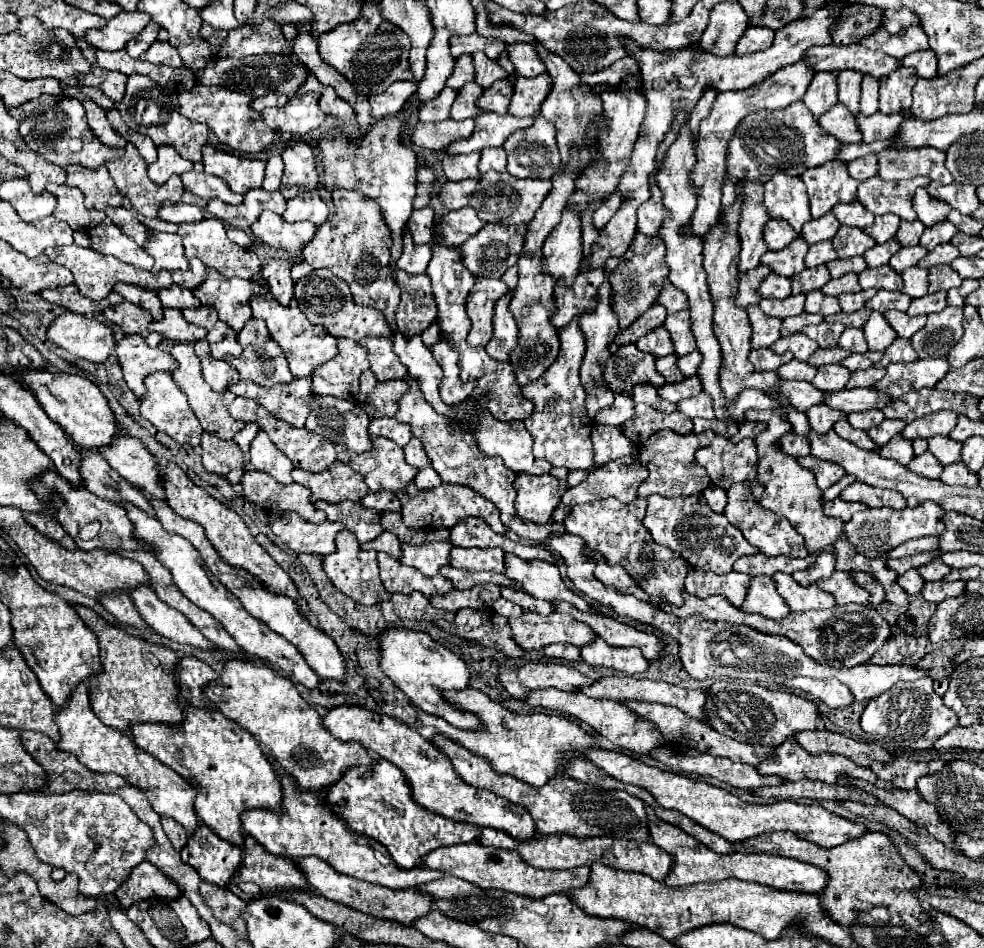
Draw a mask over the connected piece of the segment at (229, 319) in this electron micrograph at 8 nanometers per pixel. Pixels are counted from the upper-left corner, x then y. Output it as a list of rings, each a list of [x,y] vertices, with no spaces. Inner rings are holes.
[[[216,269],[206,271],[206,281],[200,283],[192,291],[202,305],[214,307],[218,317],[228,323],[232,329],[240,331],[244,323],[252,317],[252,309],[248,305],[252,295],[264,293],[260,285],[240,277],[224,277]]]

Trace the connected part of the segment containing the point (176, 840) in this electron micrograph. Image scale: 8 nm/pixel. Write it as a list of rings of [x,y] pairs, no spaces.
[[[162,817],[162,829],[168,835],[168,839],[172,841],[174,849],[180,853],[186,847],[186,843],[188,843],[188,837],[190,837],[188,831],[180,823],[176,823],[176,821],[168,819],[168,817]]]

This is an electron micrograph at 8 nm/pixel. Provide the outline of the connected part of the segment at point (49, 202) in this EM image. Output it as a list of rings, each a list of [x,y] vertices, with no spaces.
[[[32,191],[24,193],[22,201],[14,201],[14,209],[16,213],[24,219],[24,221],[36,221],[36,219],[42,219],[46,215],[50,215],[56,207],[56,197],[48,191],[36,195]]]

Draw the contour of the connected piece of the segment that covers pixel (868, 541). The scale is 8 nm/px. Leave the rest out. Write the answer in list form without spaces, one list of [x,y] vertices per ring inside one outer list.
[[[926,501],[918,507],[906,507],[902,511],[896,511],[892,507],[866,509],[866,511],[854,513],[854,517],[844,525],[844,533],[848,533],[848,541],[856,547],[858,553],[864,553],[866,557],[878,557],[880,553],[888,553],[890,549],[894,549],[896,545],[902,545],[908,539],[940,535],[944,531],[942,515],[944,515],[944,509],[936,505],[934,501]]]

